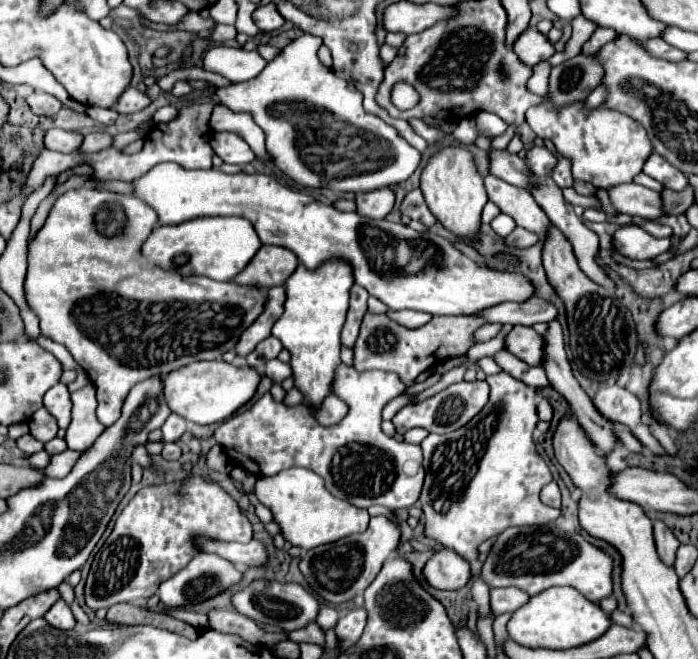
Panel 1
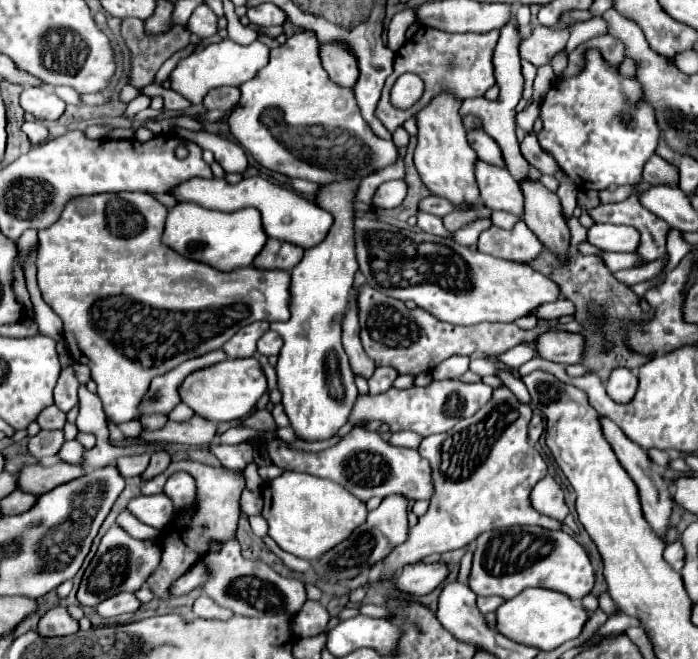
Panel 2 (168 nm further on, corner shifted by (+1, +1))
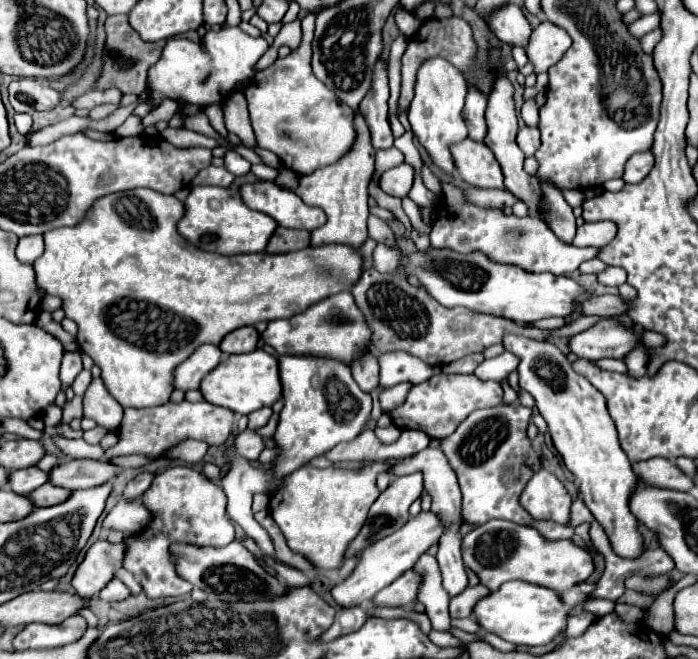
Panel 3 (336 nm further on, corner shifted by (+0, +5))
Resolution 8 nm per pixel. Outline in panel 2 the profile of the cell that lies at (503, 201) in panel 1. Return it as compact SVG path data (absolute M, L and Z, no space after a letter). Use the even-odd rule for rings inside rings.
M476 162L476 180L484 206L488 206L490 210L504 210L522 218L522 188L506 168Z

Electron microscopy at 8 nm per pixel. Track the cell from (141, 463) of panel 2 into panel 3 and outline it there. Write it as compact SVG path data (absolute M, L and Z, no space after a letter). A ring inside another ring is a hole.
M183 400L181 404L163 404L147 410L137 410L137 408L125 408L121 426L117 428L117 444L105 450L105 460L111 460L115 456L127 456L127 454L145 454L145 456L159 456L163 450L173 446L179 440L185 438L195 438L203 440L209 446L221 446L229 438L231 430L235 424L235 412L221 408L221 406L211 406L209 402L187 402Z

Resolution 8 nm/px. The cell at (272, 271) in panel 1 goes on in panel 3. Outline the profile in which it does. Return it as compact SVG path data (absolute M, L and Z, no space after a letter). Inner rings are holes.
M277 228L267 244L269 254L283 254L283 252L295 252L309 246L311 232L309 230L291 230L291 228Z

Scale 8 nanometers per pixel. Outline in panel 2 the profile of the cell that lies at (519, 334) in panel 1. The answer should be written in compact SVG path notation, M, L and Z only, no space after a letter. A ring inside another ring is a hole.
M546 332L538 336L536 354L550 362L560 364L578 364L582 358L582 336L570 332Z

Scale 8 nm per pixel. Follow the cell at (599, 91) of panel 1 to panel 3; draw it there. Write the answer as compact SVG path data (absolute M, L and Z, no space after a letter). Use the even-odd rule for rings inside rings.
M655 28L655 30L647 32L647 34L641 38L643 50L647 50L647 54L651 54L651 52L653 52L653 48L655 48L655 44L659 42L659 38L661 38L661 36L663 36L663 34L661 34L661 30L659 30L659 28Z

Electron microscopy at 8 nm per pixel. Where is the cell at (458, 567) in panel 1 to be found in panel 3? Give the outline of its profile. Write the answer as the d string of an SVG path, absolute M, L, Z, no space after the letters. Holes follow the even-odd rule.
M407 570L403 576L399 576L393 584L389 584L387 588L383 588L375 598L373 604L375 606L409 606L415 596L417 596L417 588L419 588L419 576L413 570Z

